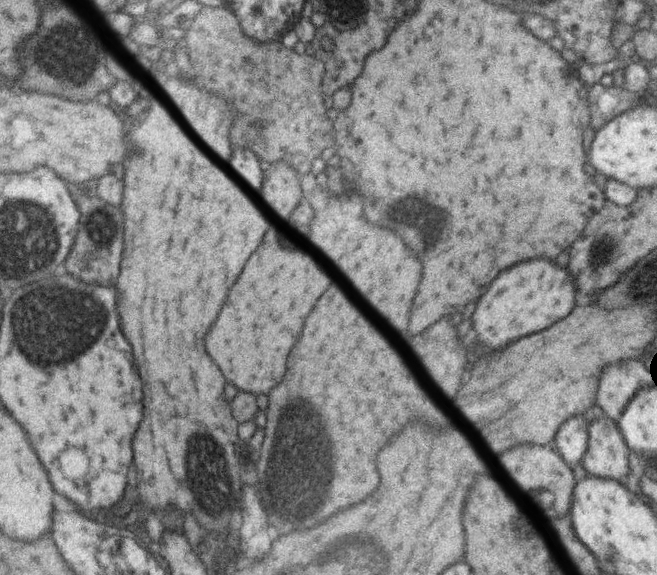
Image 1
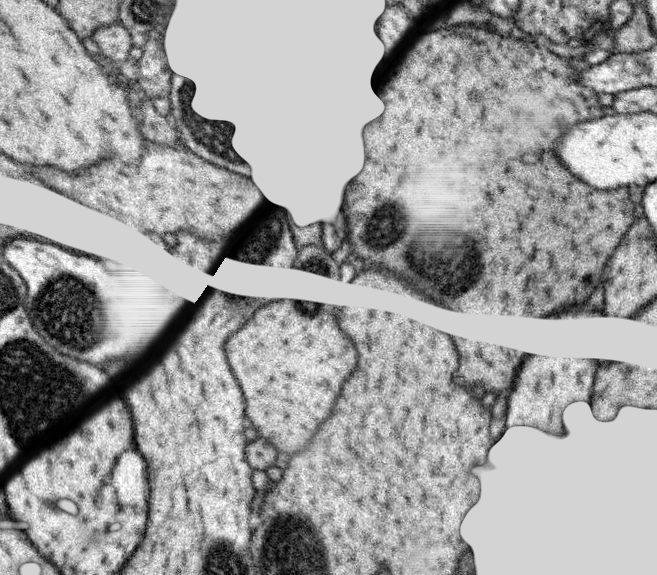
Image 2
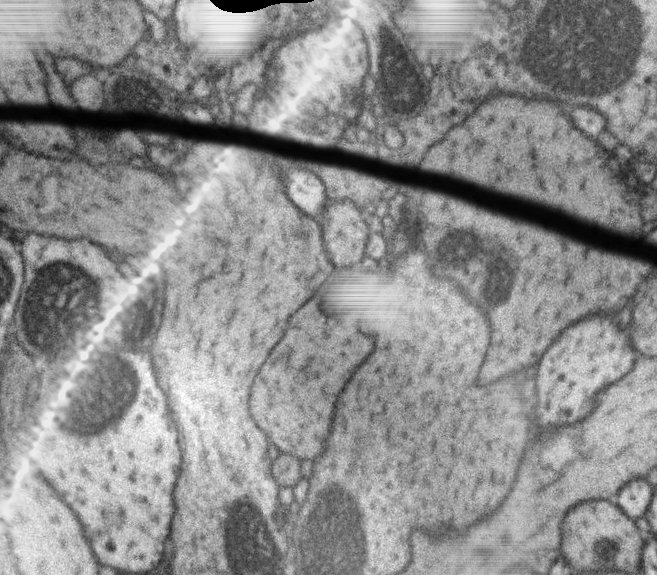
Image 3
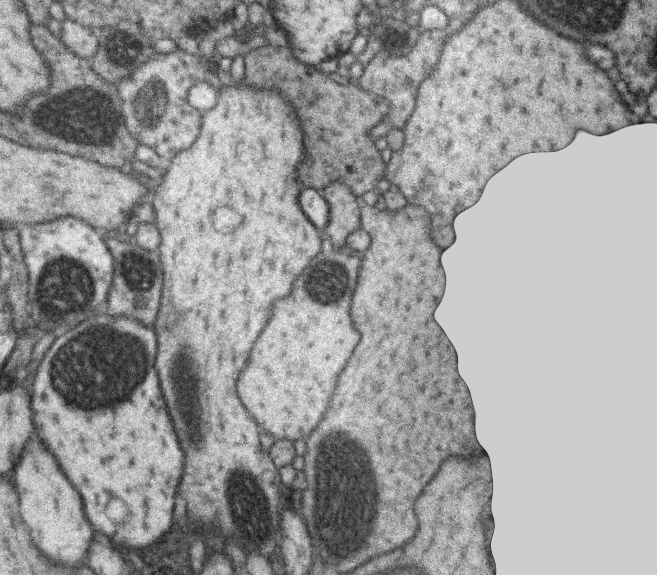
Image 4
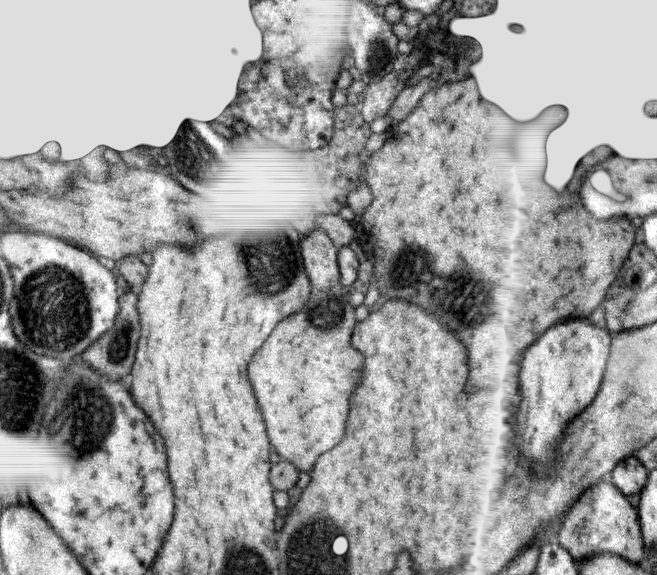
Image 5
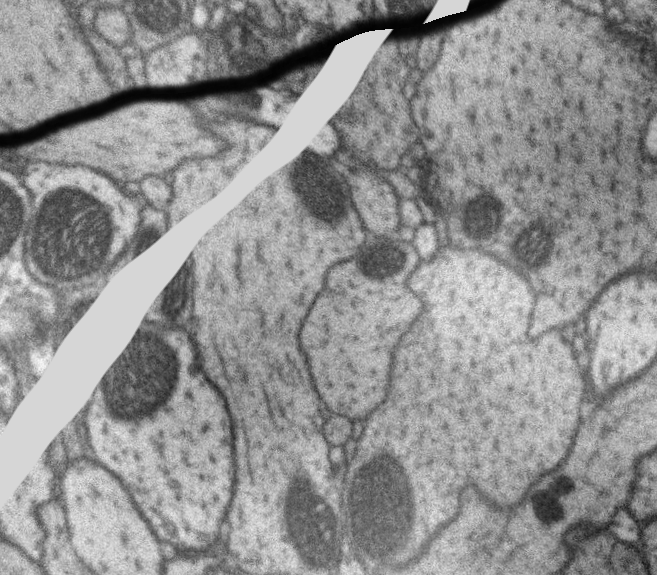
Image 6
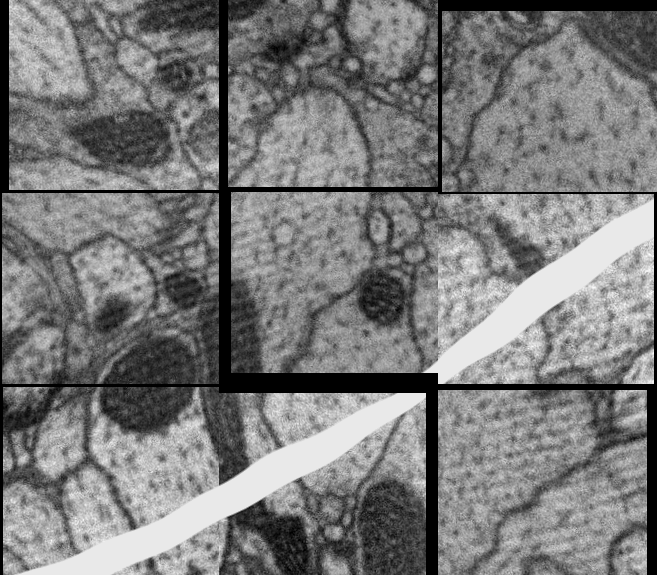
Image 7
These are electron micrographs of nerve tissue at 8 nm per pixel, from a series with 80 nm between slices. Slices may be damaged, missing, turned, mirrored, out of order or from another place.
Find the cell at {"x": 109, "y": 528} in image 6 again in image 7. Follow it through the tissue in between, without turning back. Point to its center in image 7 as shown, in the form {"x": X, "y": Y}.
{"x": 102, "y": 531}

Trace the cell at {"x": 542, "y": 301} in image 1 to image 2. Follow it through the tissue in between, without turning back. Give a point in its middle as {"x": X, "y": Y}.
{"x": 551, "y": 389}

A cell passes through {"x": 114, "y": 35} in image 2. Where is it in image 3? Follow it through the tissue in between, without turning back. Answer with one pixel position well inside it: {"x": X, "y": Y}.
{"x": 88, "y": 91}

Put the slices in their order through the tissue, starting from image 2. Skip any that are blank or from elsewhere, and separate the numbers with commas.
2, 5, 6, 3, 1, 4, 7

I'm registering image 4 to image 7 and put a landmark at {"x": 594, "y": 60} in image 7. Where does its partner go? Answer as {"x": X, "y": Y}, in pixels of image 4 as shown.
{"x": 544, "y": 20}

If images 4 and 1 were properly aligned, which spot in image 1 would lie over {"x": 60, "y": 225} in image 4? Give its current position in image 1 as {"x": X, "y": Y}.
{"x": 27, "y": 171}

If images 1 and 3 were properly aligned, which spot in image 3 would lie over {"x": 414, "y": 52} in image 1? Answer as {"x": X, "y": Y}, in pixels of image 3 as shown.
{"x": 478, "y": 140}

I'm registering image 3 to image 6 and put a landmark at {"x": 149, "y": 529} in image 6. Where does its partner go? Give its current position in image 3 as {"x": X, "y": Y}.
{"x": 86, "y": 558}

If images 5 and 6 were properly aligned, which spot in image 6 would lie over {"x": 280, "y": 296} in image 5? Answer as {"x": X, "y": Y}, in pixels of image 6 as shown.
{"x": 330, "y": 247}

